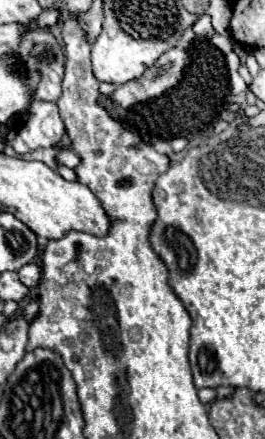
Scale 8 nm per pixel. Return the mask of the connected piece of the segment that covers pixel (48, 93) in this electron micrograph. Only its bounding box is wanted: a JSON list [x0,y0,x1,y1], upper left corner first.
[18,31,64,101]

